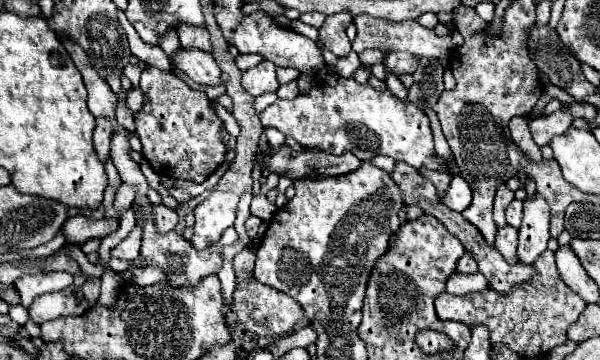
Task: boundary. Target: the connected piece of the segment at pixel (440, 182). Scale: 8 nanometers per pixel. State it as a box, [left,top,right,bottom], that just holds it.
[421,170,451,198]

